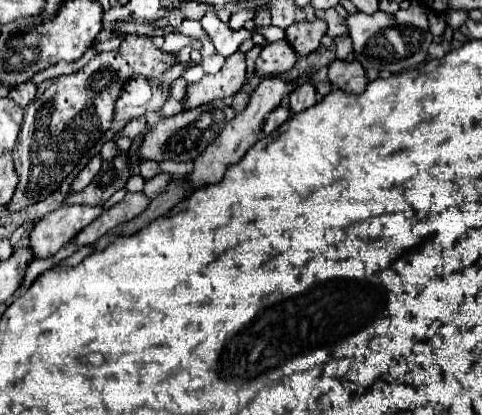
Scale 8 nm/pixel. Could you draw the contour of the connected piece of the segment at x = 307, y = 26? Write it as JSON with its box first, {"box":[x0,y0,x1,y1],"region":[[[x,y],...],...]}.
{"box":[286,21,326,55],"region":[[[298,21],[286,29],[288,43],[294,47],[298,55],[308,55],[320,47],[320,39],[326,35],[326,21]]]}

